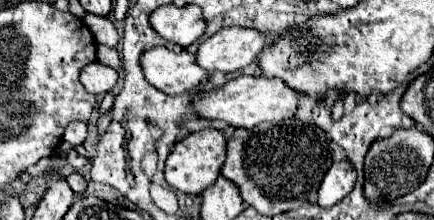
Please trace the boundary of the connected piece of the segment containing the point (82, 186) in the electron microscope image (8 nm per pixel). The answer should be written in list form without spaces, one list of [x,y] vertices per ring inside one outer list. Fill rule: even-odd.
[[[74,172],[74,174],[70,174],[66,180],[68,180],[68,184],[70,184],[70,188],[74,190],[74,194],[76,194],[76,196],[82,196],[82,192],[84,192],[84,190],[86,190],[86,186],[88,186],[88,184],[86,184],[86,180],[84,180],[84,176],[80,176],[80,174],[76,174],[76,172]]]

